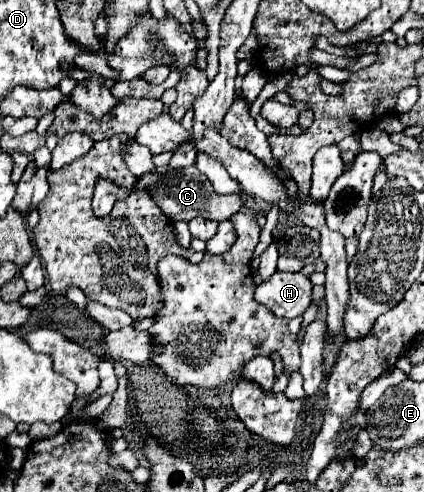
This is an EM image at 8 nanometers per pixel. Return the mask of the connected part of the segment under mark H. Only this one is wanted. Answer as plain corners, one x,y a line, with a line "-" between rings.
276,271
268,281
256,287
254,299
268,307
276,317
294,319
310,305
312,283
302,273

